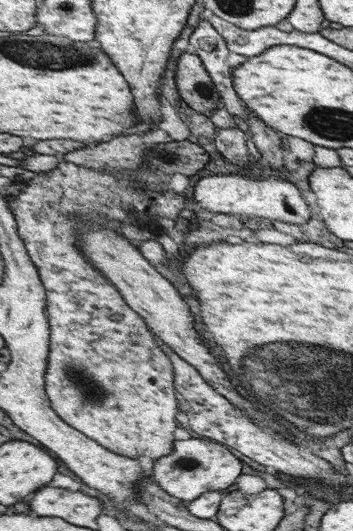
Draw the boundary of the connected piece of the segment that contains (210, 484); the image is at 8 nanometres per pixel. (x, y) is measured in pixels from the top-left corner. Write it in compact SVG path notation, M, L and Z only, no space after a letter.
M210 438L177 440L174 446L172 454L155 459L152 479L164 491L181 501L194 500L205 492L222 491L234 484L242 474L242 461L230 453L226 446Z

